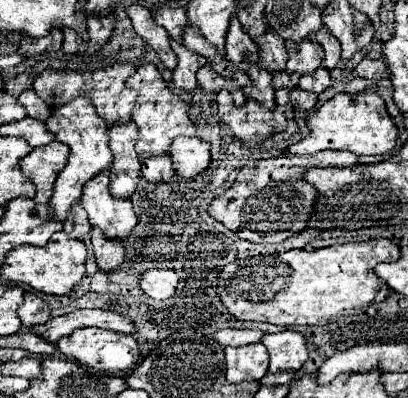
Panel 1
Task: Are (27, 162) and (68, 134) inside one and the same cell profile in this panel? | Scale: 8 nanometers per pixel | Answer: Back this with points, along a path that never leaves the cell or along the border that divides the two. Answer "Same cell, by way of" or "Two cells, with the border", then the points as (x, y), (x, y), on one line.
Two cells, with the border (48, 204), (53, 195), (54, 185), (60, 171), (68, 164), (70, 152), (67, 144), (55, 140)

